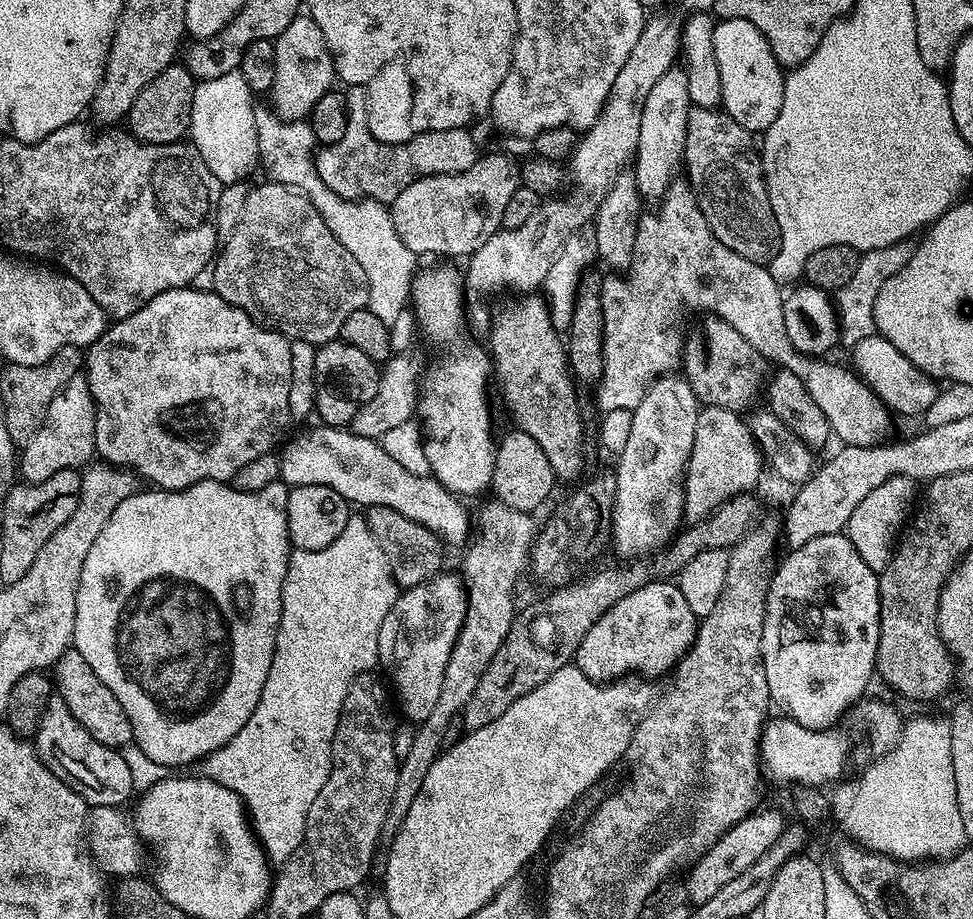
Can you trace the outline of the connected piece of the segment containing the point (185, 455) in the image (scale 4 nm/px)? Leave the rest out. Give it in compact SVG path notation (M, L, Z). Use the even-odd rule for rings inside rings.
M189 286L186 288L171 288L166 290L162 294L158 294L154 298L150 298L150 302L146 302L134 310L134 314L128 315L126 318L109 323L105 327L102 335L99 336L94 343L88 345L86 351L82 356L82 375L88 382L88 389L92 395L92 401L96 407L96 413L94 414L94 442L96 443L95 455L99 457L105 464L111 464L121 470L131 470L136 473L137 477L141 481L149 480L149 485L155 486L160 490L167 490L169 492L180 492L183 488L189 488L194 486L198 482L203 480L219 480L221 482L231 481L234 474L238 474L238 470L242 470L242 466L246 466L246 462L250 462L253 458L258 458L262 454L272 452L275 449L275 444L281 443L280 435L287 430L288 424L290 425L290 417L288 415L288 403L290 402L290 346L292 341L288 337L276 331L271 326L265 326L263 323L257 322L251 314L244 312L238 306L234 306L230 302L226 302L216 291L204 292L201 288L195 286Z

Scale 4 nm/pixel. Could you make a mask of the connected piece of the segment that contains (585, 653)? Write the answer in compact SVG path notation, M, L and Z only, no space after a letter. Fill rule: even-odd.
M667 579L653 580L634 594L626 594L590 626L574 663L586 678L597 682L611 682L629 674L660 676L667 668L675 669L695 644L697 627L698 618L682 598L682 590Z

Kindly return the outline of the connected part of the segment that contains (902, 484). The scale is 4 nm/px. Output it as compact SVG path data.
M892 476L886 482L882 482L882 486L870 490L870 494L866 494L866 498L862 498L862 502L858 502L854 514L850 514L848 519L846 535L854 546L854 550L858 550L858 554L862 554L862 562L866 562L866 566L870 566L870 570L874 570L877 574L886 570L894 551L893 541L901 535L902 529L909 523L910 513L917 500L917 481L912 480L909 476Z

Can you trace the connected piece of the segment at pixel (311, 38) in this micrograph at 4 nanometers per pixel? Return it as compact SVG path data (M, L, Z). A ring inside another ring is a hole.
M301 14L282 30L275 41L274 54L274 86L270 93L270 104L284 120L303 120L311 117L314 102L322 98L322 94L333 91L337 79L336 62L328 49L322 30L313 22L312 17Z

